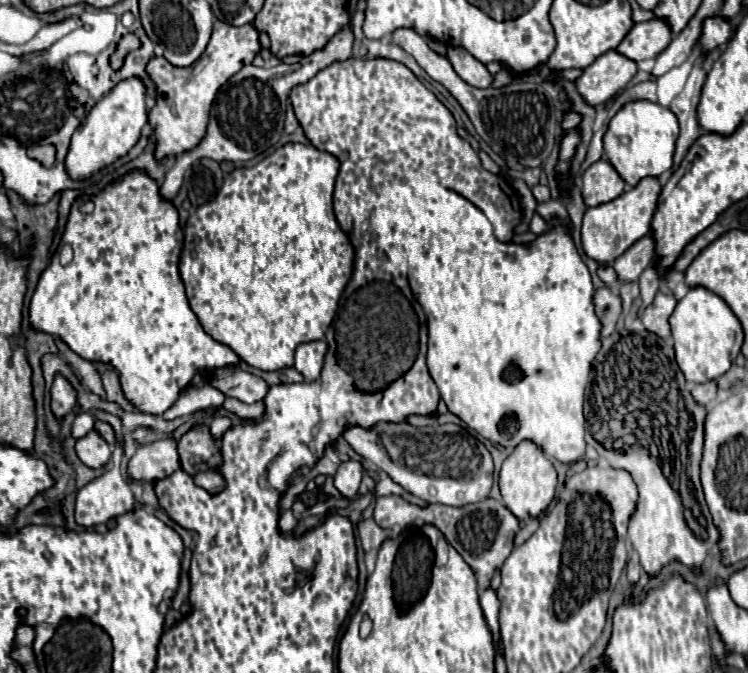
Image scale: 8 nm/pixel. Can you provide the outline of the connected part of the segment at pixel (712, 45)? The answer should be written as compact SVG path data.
M710 17L708 21L704 21L700 45L702 45L702 49L716 49L722 43L726 43L730 39L730 35L732 35L730 21L724 21L720 17Z

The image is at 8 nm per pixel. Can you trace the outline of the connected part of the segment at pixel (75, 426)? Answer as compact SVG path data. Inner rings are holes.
M78 413L71 427L72 436L76 439L87 435L94 428L93 417L89 413Z

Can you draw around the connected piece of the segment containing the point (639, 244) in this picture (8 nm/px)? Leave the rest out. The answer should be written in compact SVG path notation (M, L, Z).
M646 235L642 237L640 241L636 241L630 249L626 249L612 265L618 273L618 277L624 281L624 283L630 283L630 281L638 281L640 273L650 265L652 257L654 257L654 239L652 235Z

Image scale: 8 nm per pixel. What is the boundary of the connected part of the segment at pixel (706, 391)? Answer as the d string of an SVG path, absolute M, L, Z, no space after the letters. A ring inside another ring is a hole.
M708 381L708 383L702 383L702 385L696 385L692 389L692 395L696 401L700 401L702 405L710 405L712 399L716 399L718 395L718 385L716 381Z

